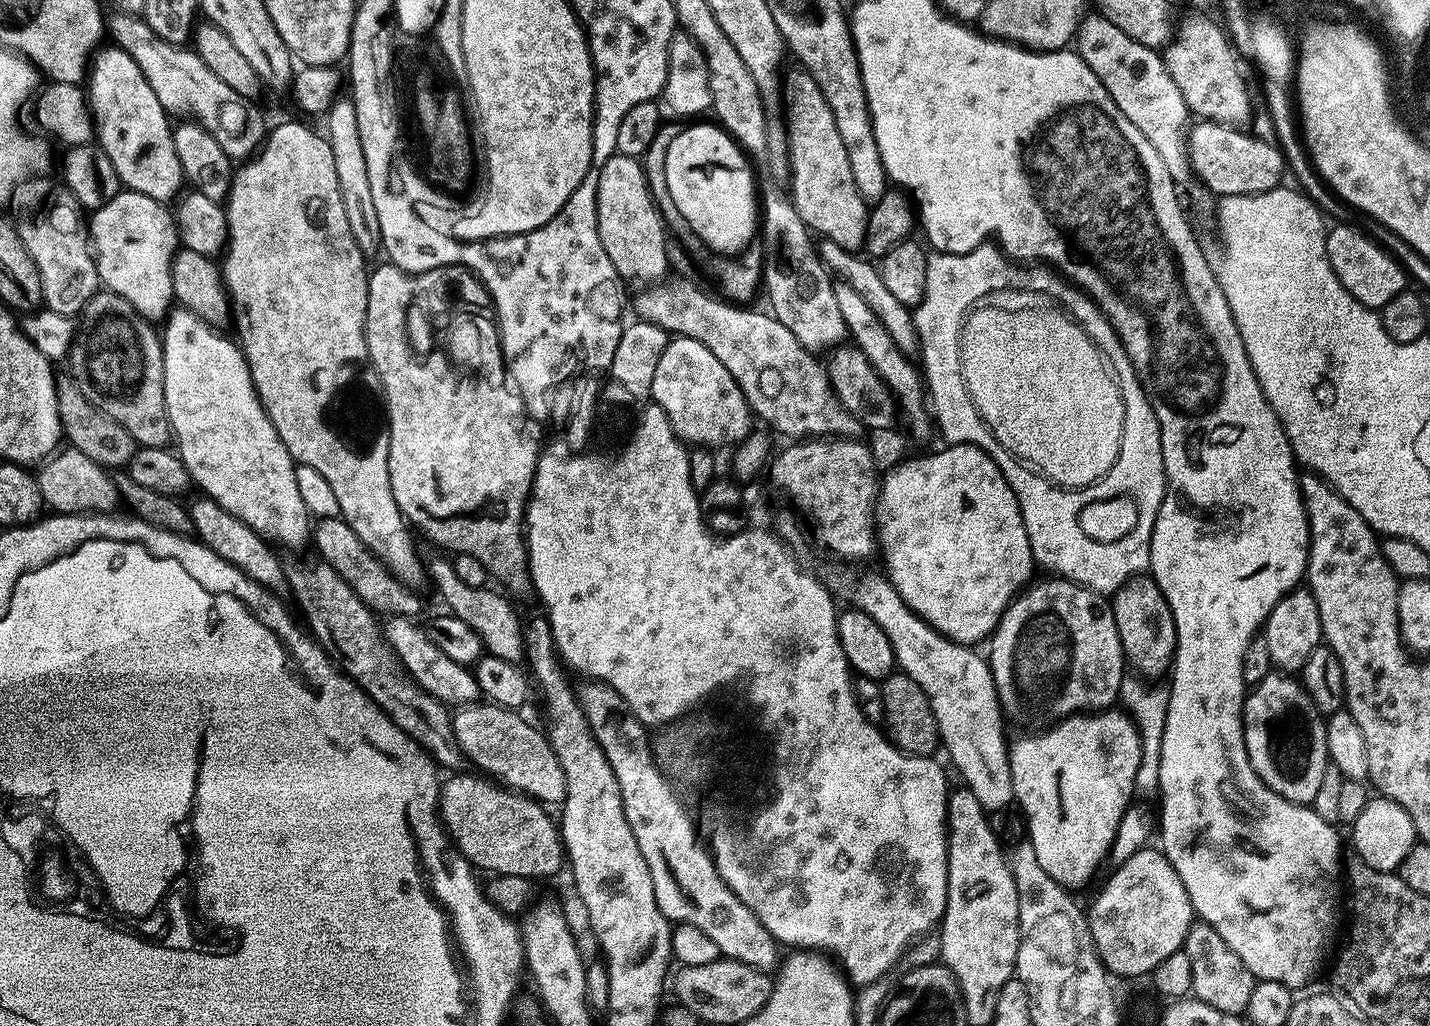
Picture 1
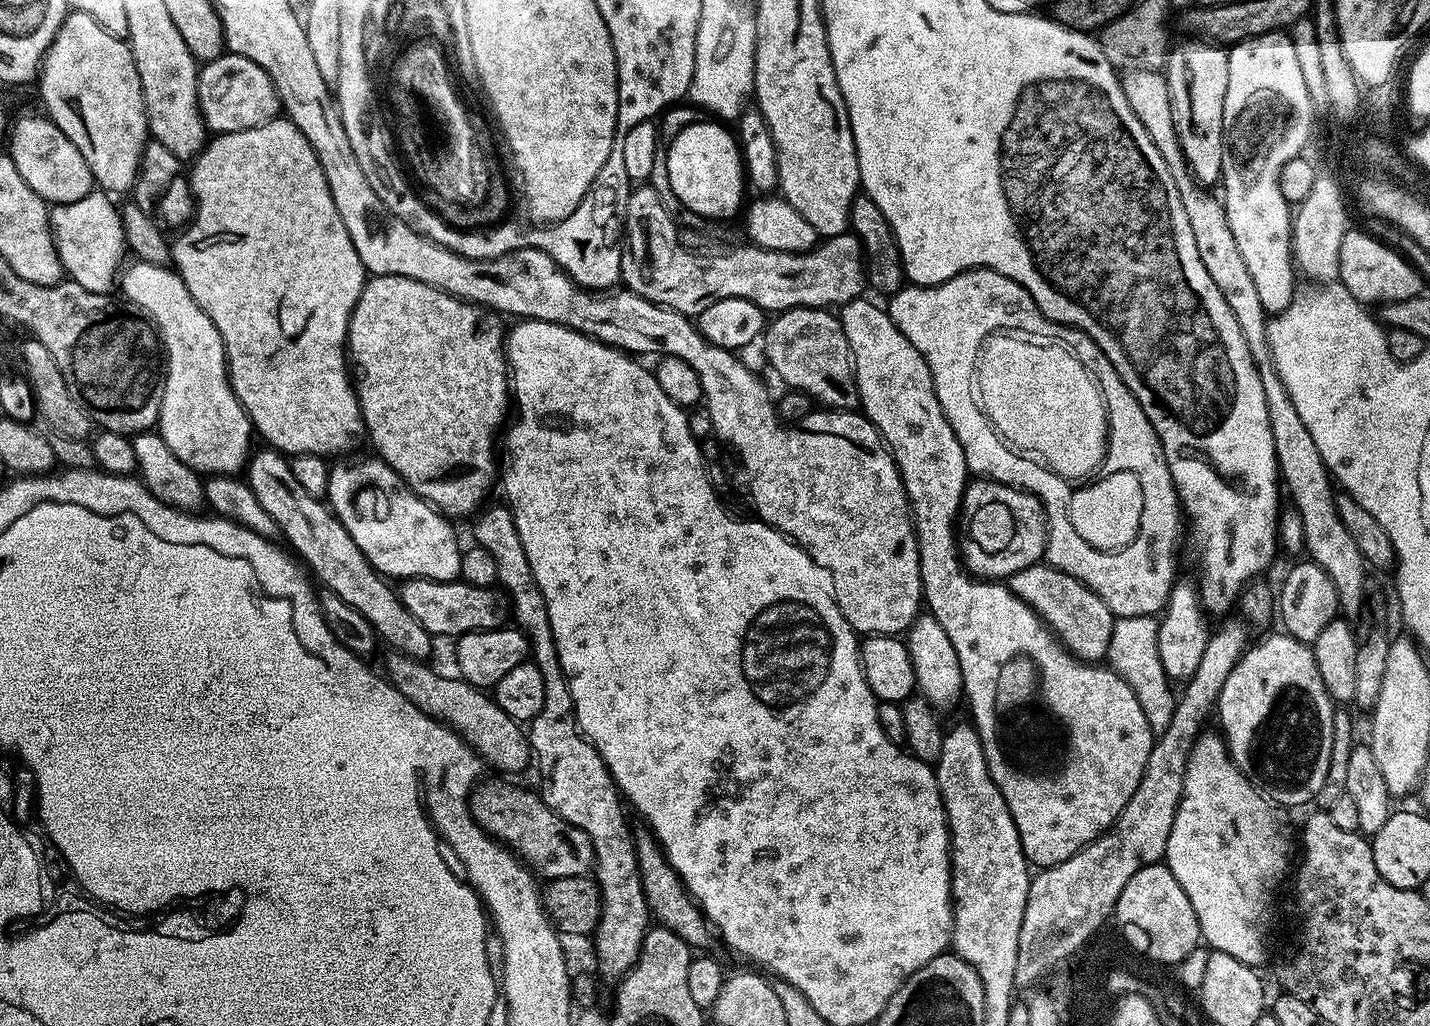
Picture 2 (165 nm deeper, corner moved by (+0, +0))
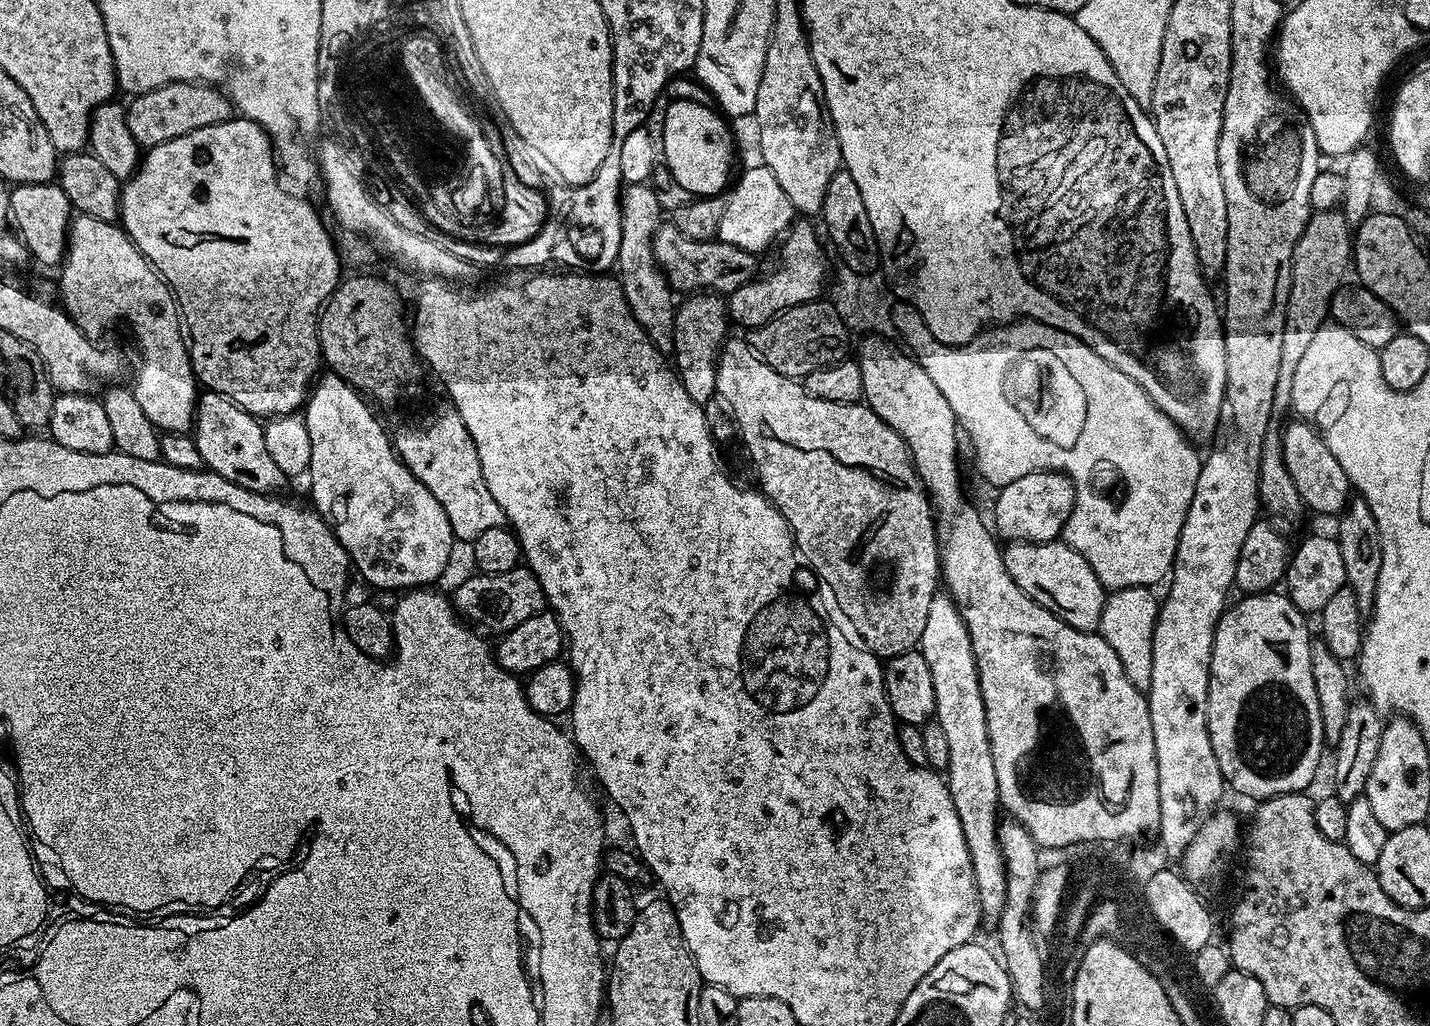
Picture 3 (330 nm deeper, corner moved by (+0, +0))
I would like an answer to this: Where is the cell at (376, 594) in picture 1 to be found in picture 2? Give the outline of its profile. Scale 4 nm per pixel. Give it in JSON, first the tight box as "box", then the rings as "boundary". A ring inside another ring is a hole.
{"box":[398,579,510,638],"boundary":[[[401,579],[398,595],[402,606],[421,623],[432,638],[457,638],[472,631],[494,631],[510,620],[510,601],[499,587],[479,588],[464,579],[434,581],[427,579]]]}

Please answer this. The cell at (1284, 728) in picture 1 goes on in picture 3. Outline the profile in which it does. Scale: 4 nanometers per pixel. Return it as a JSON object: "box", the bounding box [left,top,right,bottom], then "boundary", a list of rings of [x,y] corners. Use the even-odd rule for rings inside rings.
{"box":[1208,590,1326,802],"boundary":[[[1269,590],[1255,594],[1244,594],[1236,605],[1225,607],[1214,634],[1214,646],[1210,658],[1210,694],[1208,695],[1208,729],[1210,730],[1210,746],[1214,746],[1214,758],[1218,758],[1218,766],[1224,775],[1225,785],[1232,788],[1240,796],[1249,796],[1252,802],[1268,800],[1272,796],[1281,796],[1291,792],[1304,792],[1312,784],[1316,771],[1320,768],[1320,755],[1326,749],[1324,731],[1322,730],[1322,714],[1318,706],[1318,693],[1314,691],[1314,677],[1310,674],[1310,646],[1313,637],[1308,636],[1308,624],[1305,613],[1294,606],[1294,602],[1286,594],[1279,596],[1279,591]]]}

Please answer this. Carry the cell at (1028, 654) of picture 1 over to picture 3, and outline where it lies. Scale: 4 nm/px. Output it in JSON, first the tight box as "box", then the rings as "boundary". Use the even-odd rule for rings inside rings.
{"box":[1003,539,1106,632],"boundary":[[[1059,539],[1052,540],[1049,544],[1021,544],[1012,542],[1003,549],[1006,570],[1010,570],[1010,578],[1018,582],[1018,586],[1031,600],[1038,602],[1046,610],[1050,610],[1059,620],[1066,622],[1080,632],[1096,632],[1100,627],[1102,610],[1106,599],[1105,585],[1094,574],[1094,570],[1086,558],[1077,550],[1071,548]]]}

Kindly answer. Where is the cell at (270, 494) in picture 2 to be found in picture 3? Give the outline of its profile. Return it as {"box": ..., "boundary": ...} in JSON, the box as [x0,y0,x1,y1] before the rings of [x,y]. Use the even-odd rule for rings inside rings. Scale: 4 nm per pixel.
{"box":[192,390,288,494],"boundary":[[[206,390],[197,397],[192,437],[203,465],[244,489],[274,494],[280,490],[279,486],[288,482],[288,477],[267,453],[263,423],[220,392]]]}

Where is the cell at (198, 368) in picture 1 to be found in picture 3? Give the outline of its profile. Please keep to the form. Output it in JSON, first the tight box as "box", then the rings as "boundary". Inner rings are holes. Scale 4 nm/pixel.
{"box":[59,215,198,433],"boundary":[[[77,215],[69,225],[67,251],[59,272],[62,307],[88,336],[99,337],[99,332],[107,326],[108,320],[116,320],[119,316],[125,316],[132,323],[136,331],[136,344],[140,347],[141,368],[136,376],[136,385],[131,385],[130,391],[138,398],[146,418],[150,418],[150,422],[154,422],[161,433],[187,433],[196,419],[198,381],[192,372],[192,357],[182,331],[177,301],[160,273],[137,250],[123,227],[113,221],[82,215]]]}

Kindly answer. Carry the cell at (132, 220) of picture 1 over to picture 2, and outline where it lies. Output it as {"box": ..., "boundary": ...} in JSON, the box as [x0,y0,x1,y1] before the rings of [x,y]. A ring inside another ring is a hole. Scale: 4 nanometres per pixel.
{"box":[48,190,126,295],"boundary":[[[94,190],[86,194],[86,198],[78,198],[78,202],[55,205],[48,214],[63,271],[69,279],[91,293],[107,295],[112,290],[111,287],[115,287],[124,252],[126,256],[120,208],[112,205],[112,200],[111,195]]]}

